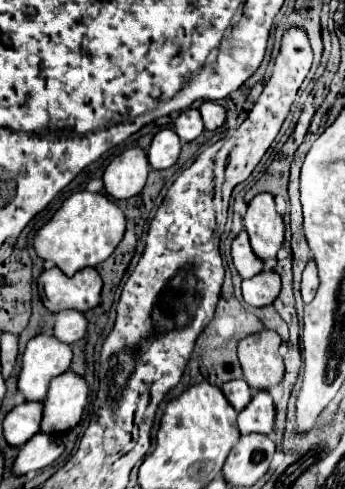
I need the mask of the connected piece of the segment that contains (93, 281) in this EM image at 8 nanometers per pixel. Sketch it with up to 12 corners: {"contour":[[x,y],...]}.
{"contour":[[58,267],[40,275],[42,303],[52,313],[88,311],[100,303],[94,267],[72,277]]}

